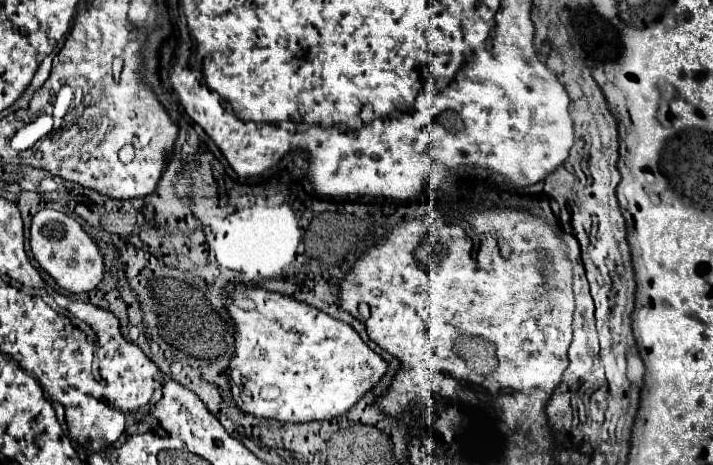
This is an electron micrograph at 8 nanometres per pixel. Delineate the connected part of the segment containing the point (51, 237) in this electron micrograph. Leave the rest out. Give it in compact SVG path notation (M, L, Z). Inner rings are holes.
M41 209L39 213L35 213L29 227L29 245L41 269L47 271L59 287L71 293L91 291L103 279L105 267L103 267L103 257L99 253L99 247L81 229L81 225L75 219L67 217L65 213L59 213L55 209Z

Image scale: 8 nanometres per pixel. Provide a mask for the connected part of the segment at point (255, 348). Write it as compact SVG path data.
M225 285L225 311L233 319L235 353L227 369L235 405L253 417L283 423L305 423L329 419L353 407L387 371L387 363L367 347L359 333L315 307L295 301L289 295L273 293L257 285Z

